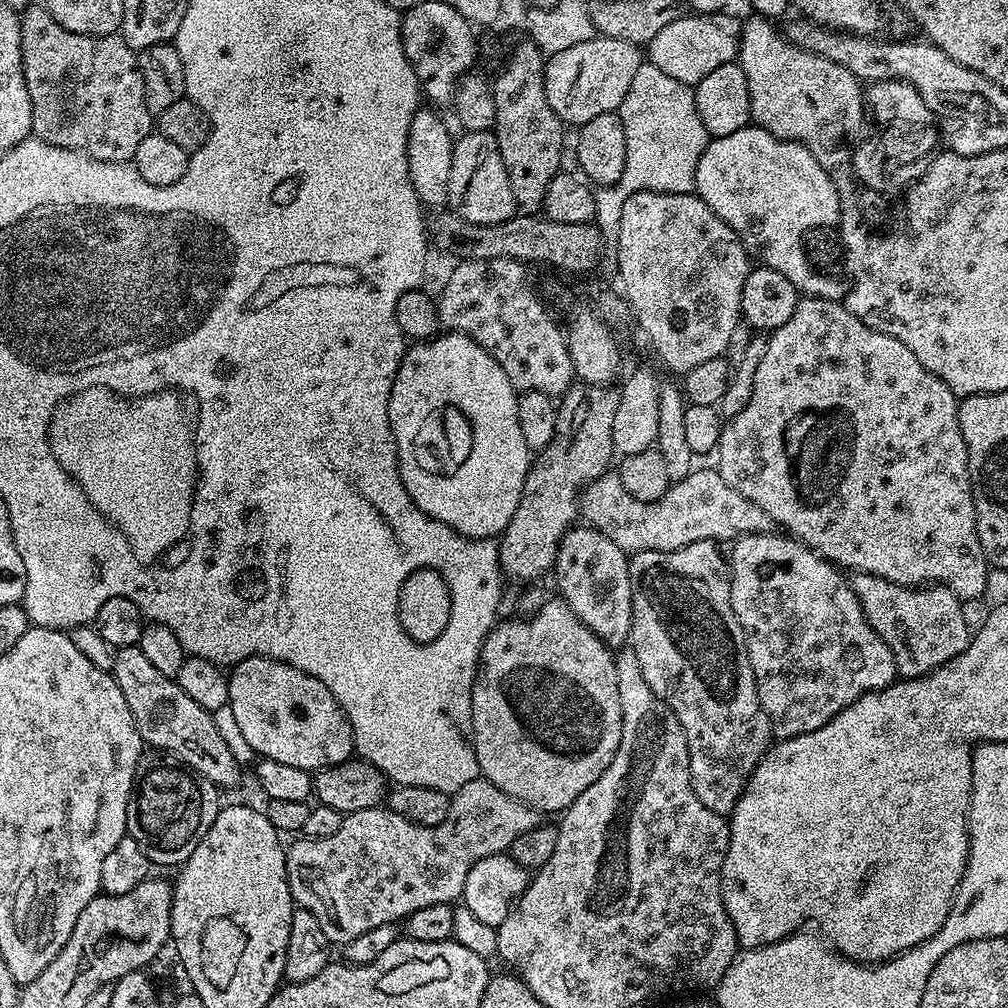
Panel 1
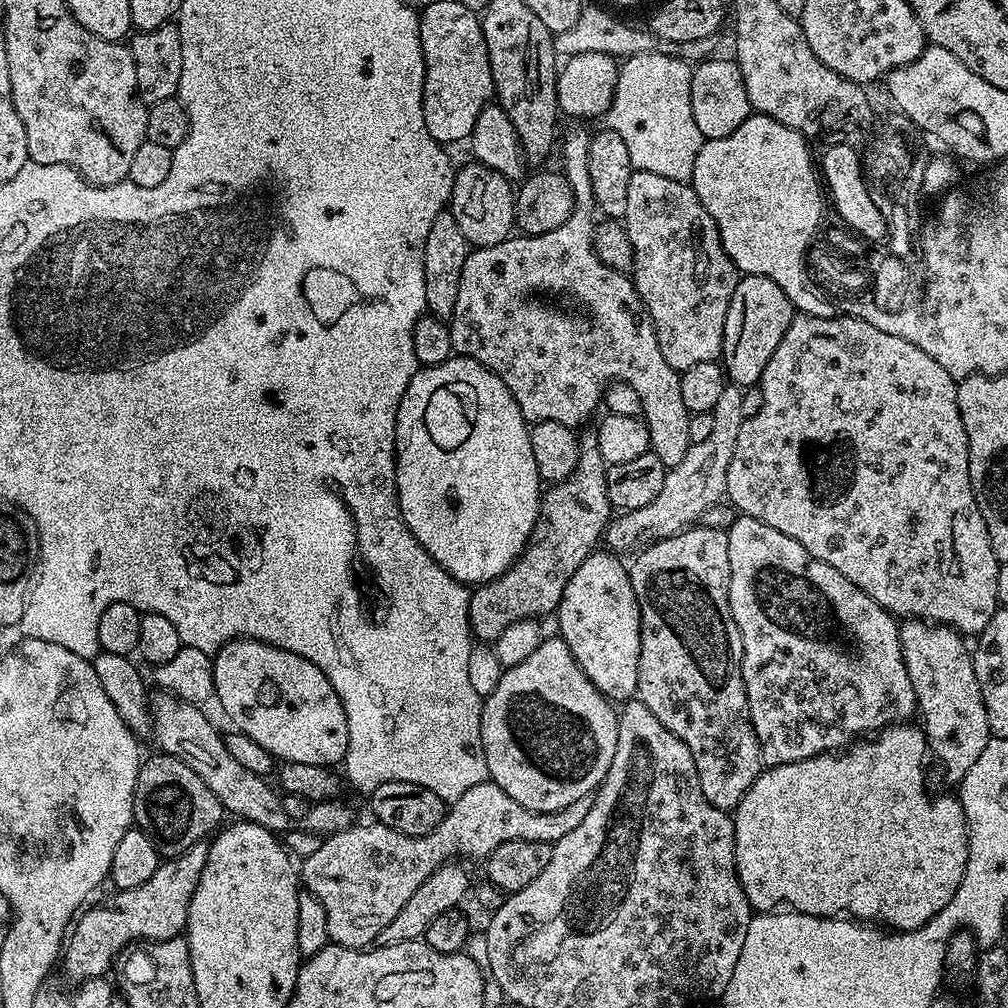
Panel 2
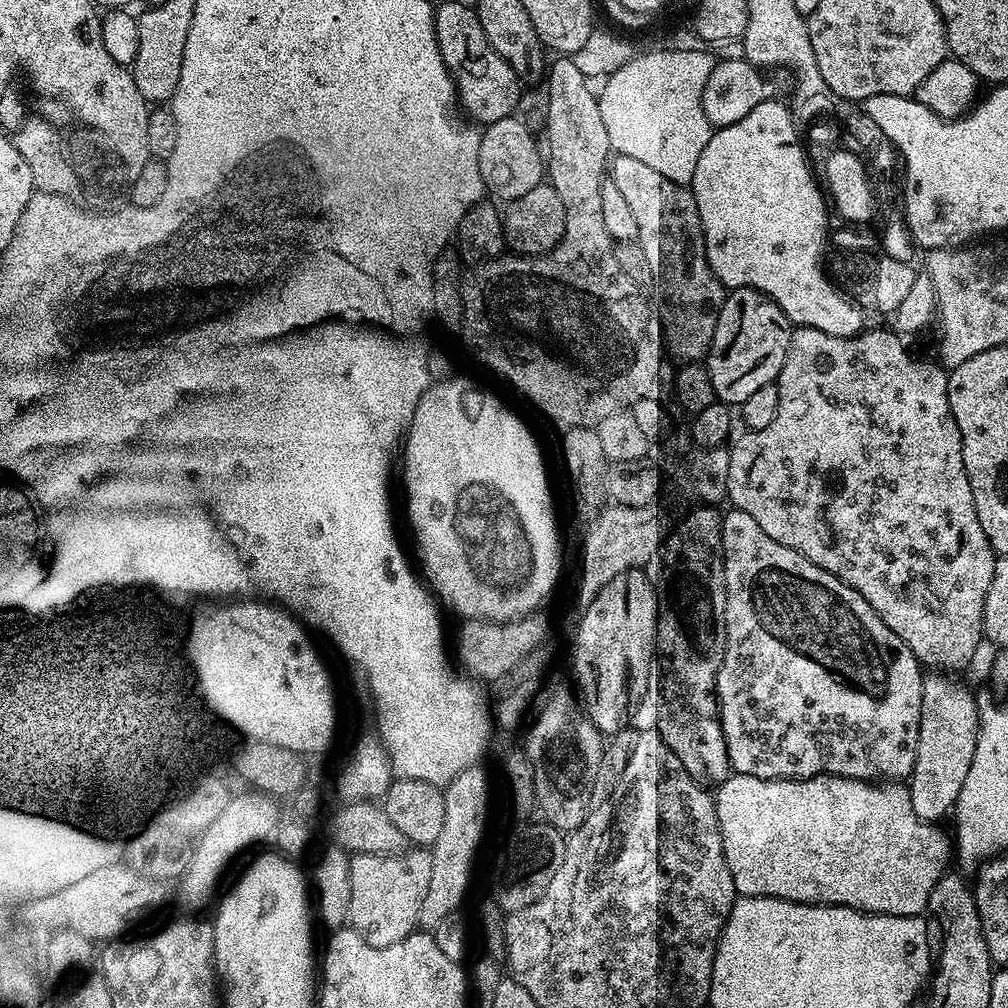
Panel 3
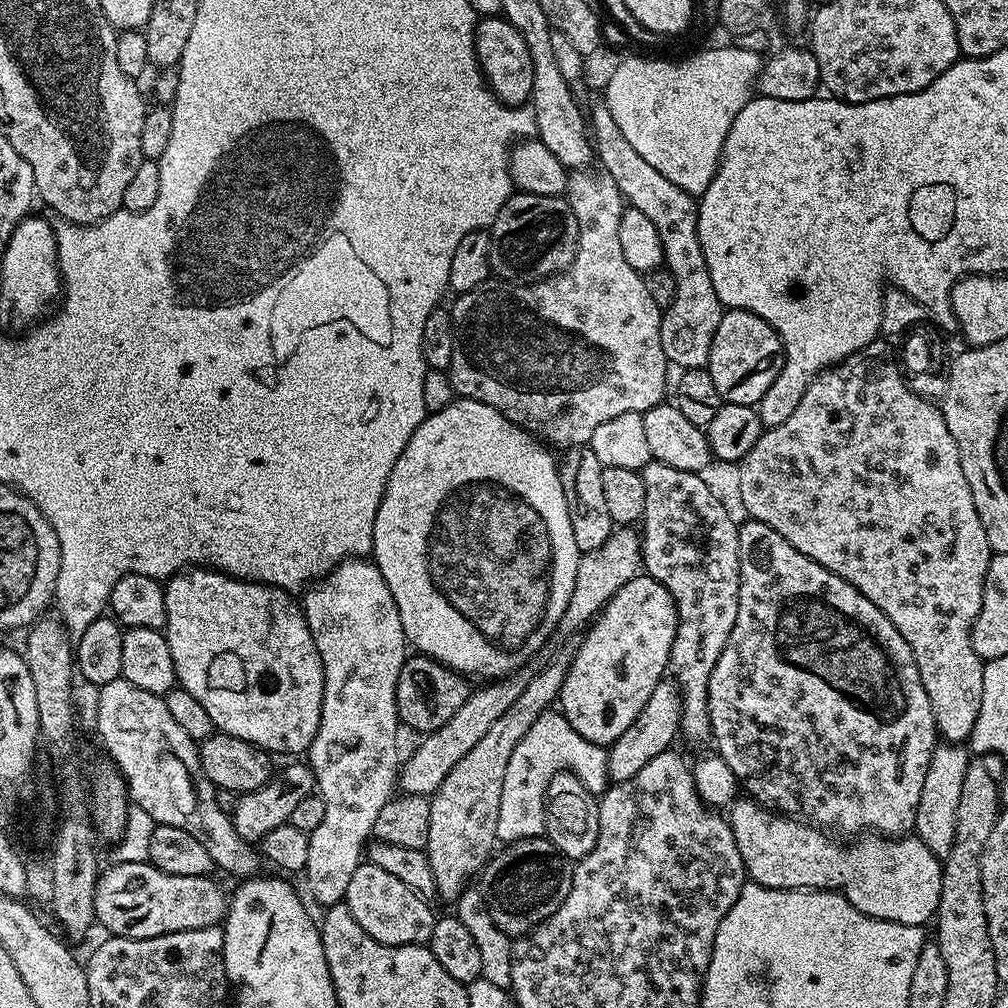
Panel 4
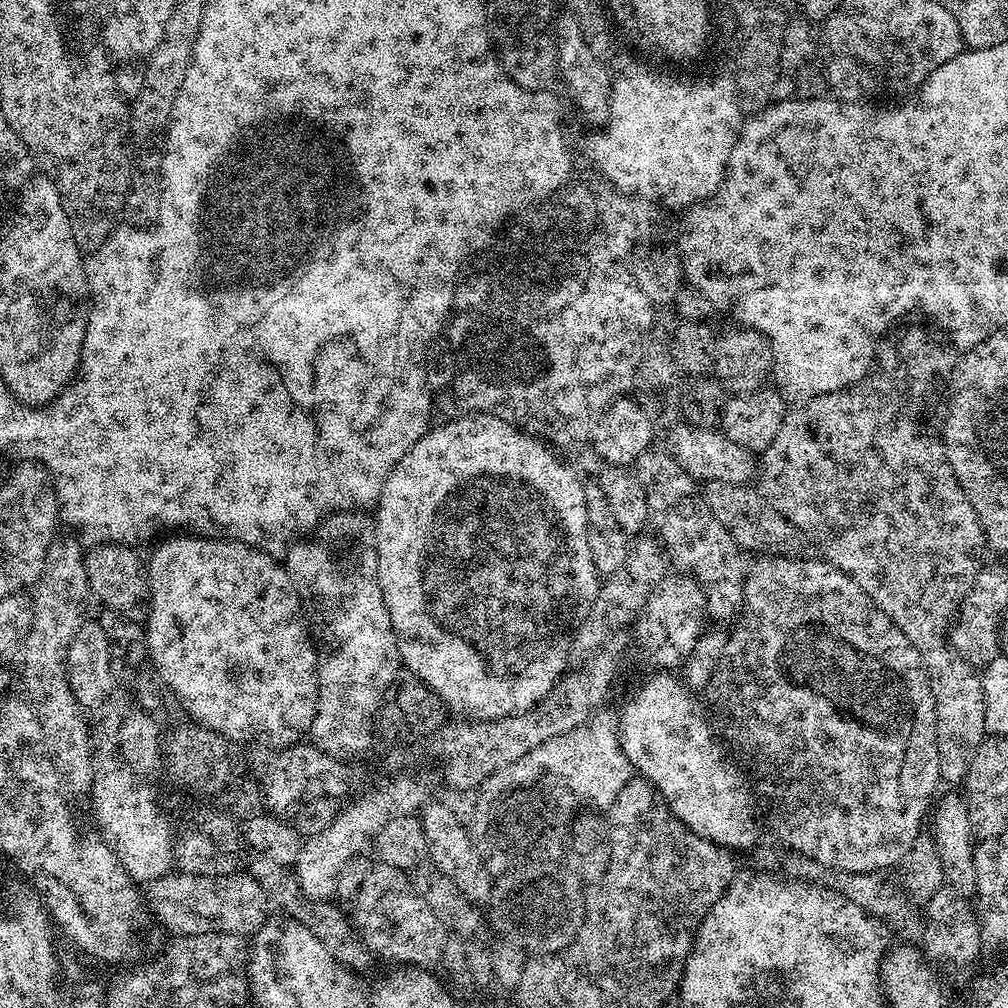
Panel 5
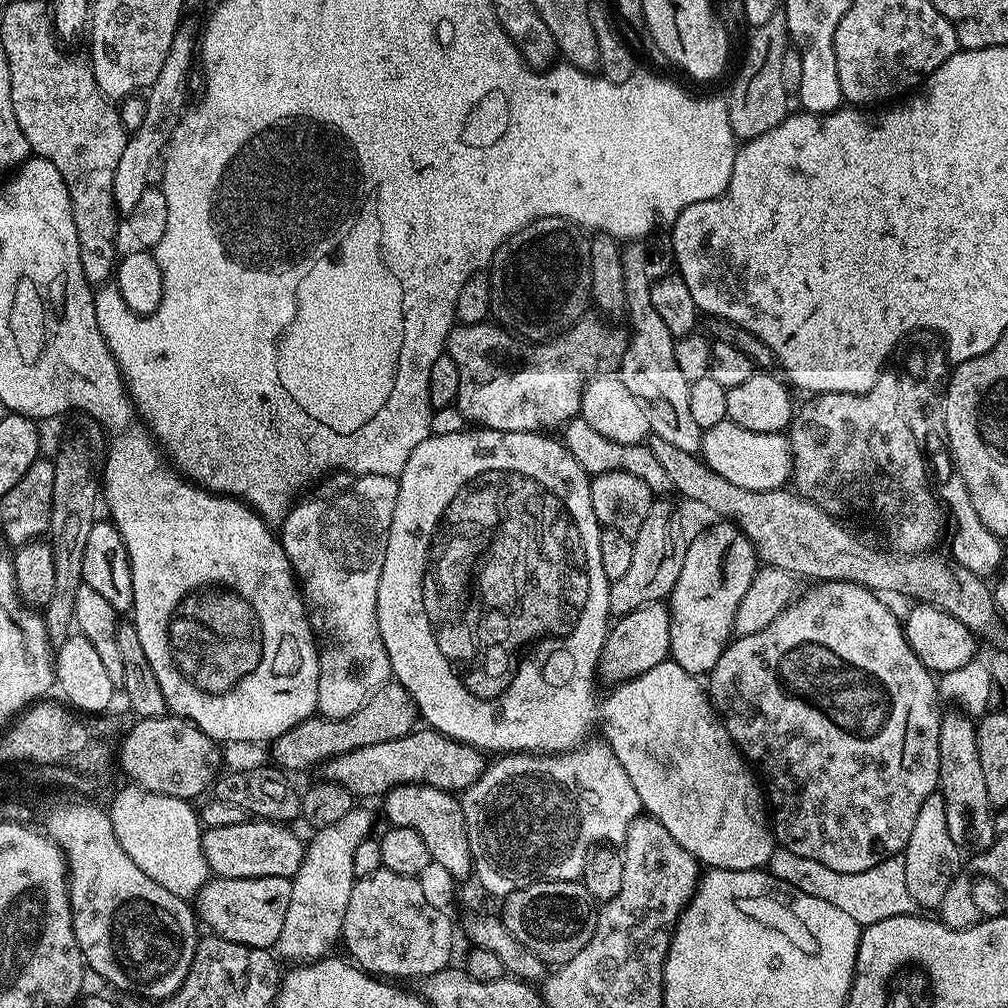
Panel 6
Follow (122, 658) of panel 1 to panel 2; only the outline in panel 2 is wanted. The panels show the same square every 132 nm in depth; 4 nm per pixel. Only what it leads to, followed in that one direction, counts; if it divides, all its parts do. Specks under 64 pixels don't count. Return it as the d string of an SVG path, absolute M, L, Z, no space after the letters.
M157 691L155 695L150 700L150 732L151 735L156 735L156 744L160 747L157 749L163 755L178 758L183 764L190 766L190 770L194 770L194 774L198 774L198 778L202 778L202 782L210 786L214 798L218 798L225 813L232 815L233 812L236 815L233 817L251 820L253 824L277 834L287 833L294 821L283 809L281 793L275 787L272 789L265 777L245 770L230 755L230 750L226 750L224 745L222 732L208 721L205 709L171 696L169 692Z

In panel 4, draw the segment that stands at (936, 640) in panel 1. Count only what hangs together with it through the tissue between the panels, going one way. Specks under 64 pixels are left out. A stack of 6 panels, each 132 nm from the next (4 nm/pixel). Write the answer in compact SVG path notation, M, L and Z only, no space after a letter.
M956 742L937 743L926 770L926 782L922 782L922 795L916 807L914 835L935 856L948 857L954 846L954 834L958 826L958 801L962 795L962 782L966 778L966 766L970 759L967 747Z

